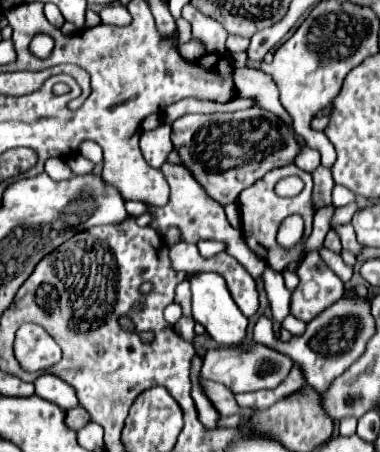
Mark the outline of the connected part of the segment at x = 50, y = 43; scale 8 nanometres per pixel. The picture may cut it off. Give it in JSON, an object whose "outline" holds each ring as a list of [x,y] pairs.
{"outline":[[[38,34],[34,40],[32,40],[32,52],[38,56],[38,58],[48,58],[52,48],[54,48],[55,42],[52,36],[48,34]]]}

